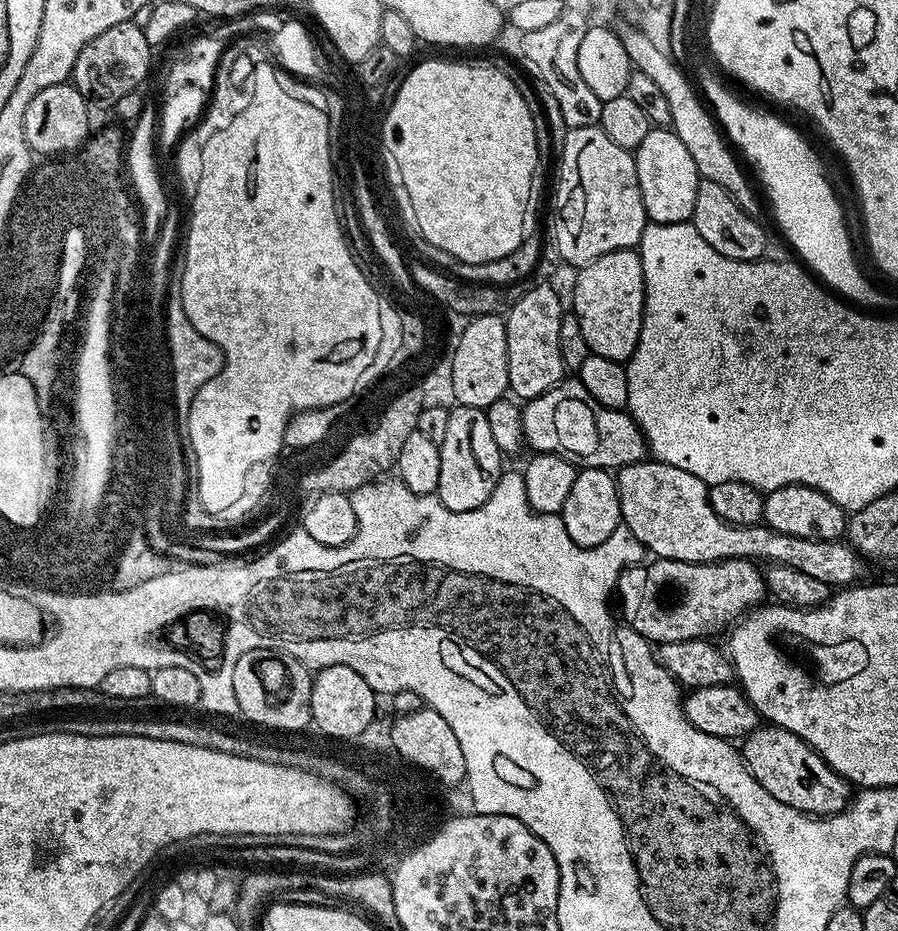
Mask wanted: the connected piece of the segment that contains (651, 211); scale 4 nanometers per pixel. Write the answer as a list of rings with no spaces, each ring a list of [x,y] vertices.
[[[668,126],[649,127],[646,138],[634,149],[638,186],[642,190],[642,202],[649,221],[654,224],[687,224],[694,214],[694,202],[698,198],[698,186],[702,179],[690,150],[686,150],[682,138]]]

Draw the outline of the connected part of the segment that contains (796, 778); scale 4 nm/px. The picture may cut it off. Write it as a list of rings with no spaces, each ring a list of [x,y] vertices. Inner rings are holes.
[[[761,726],[743,737],[742,755],[750,774],[778,802],[809,816],[832,816],[850,804],[850,785],[798,734],[785,728]]]

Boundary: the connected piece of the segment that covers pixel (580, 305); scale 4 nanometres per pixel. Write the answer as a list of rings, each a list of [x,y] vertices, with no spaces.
[[[623,248],[610,254],[602,254],[596,260],[583,265],[576,276],[576,285],[572,288],[571,307],[580,323],[580,335],[586,338],[589,353],[619,360],[628,361],[638,346],[638,338],[644,321],[644,275],[639,251]]]

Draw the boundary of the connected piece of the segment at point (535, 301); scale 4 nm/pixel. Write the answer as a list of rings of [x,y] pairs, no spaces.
[[[548,284],[529,287],[516,305],[506,314],[506,350],[508,351],[508,386],[511,395],[517,401],[527,402],[538,398],[544,392],[549,392],[565,379],[566,369],[562,362],[562,354],[558,350],[558,330],[560,318],[566,311],[565,305],[560,305],[560,296]]]

